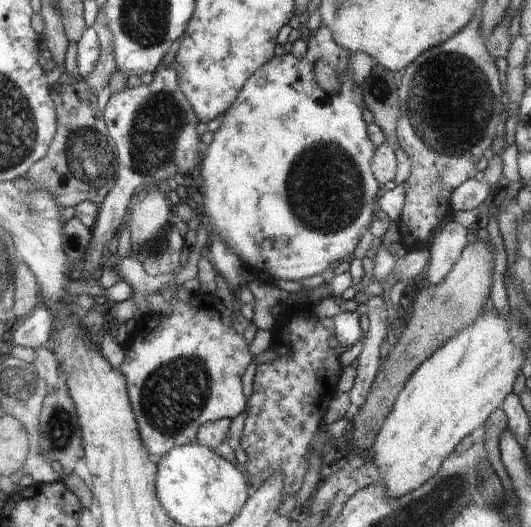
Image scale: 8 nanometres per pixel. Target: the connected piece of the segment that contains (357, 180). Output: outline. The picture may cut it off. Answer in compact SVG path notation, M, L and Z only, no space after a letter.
M325 24L311 34L306 35L308 42L307 53L302 57L295 57L291 54L275 56L270 59L265 66L262 66L257 72L251 75L251 78L242 87L238 99L234 105L226 111L223 117L223 123L213 135L213 141L203 156L202 166L199 168L197 176L199 177L199 187L203 195L204 208L206 209L207 218L211 233L219 234L226 244L236 251L241 258L242 263L247 269L253 271L265 271L275 279L285 279L287 281L301 281L305 277L321 275L333 261L348 260L352 258L358 241L362 235L369 229L375 213L375 203L379 195L379 183L372 171L372 159L375 157L375 147L373 142L367 137L367 125L361 117L365 105L363 105L363 95L361 95L361 86L354 80L352 67L345 62L338 62L337 69L343 70L342 90L338 94L329 96L329 93L323 89L316 78L316 65L327 58L337 61L345 61L353 52L345 49L338 44L334 38L334 31Z

